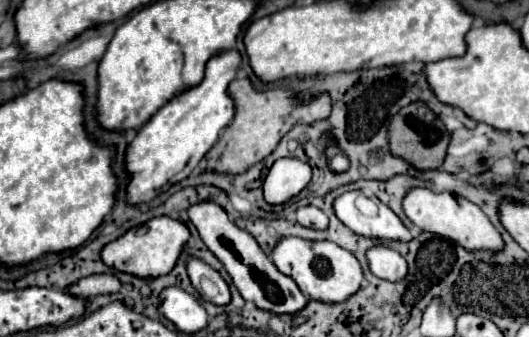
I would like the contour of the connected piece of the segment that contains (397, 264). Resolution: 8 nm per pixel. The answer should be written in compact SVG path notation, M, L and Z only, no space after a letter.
M386 245L372 247L366 257L370 263L370 271L380 279L400 281L408 273L408 263L404 261L404 257Z

